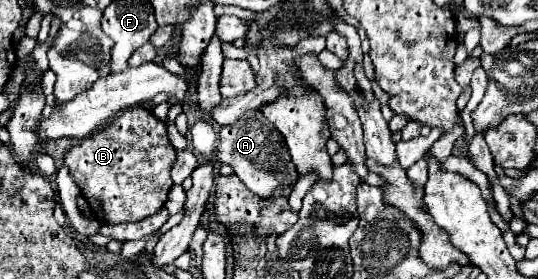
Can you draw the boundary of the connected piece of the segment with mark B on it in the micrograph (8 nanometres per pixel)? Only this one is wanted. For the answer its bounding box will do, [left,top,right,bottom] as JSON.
[64,107,176,223]

